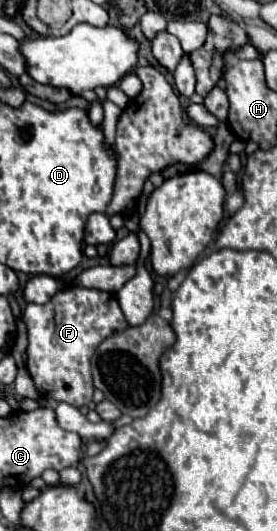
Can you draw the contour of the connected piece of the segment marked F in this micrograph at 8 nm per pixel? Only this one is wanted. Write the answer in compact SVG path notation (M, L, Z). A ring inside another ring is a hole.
M67 287L57 291L45 305L29 303L23 311L23 319L29 333L27 371L33 377L37 391L73 407L89 405L95 389L91 377L91 355L101 341L129 327L117 297L99 289Z

